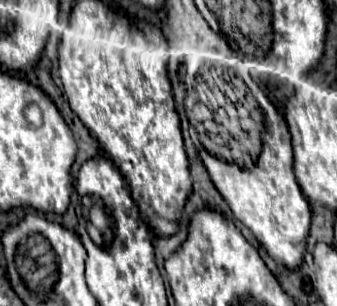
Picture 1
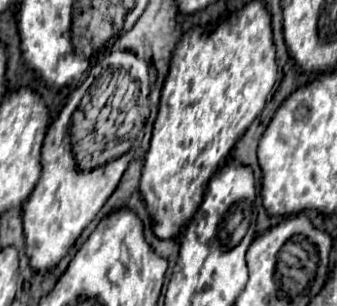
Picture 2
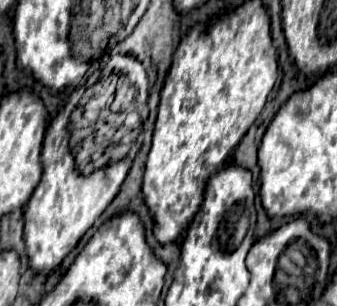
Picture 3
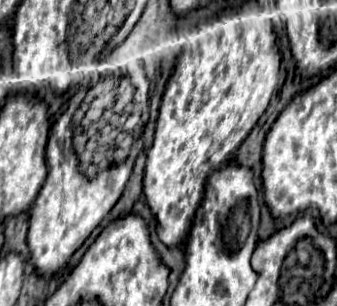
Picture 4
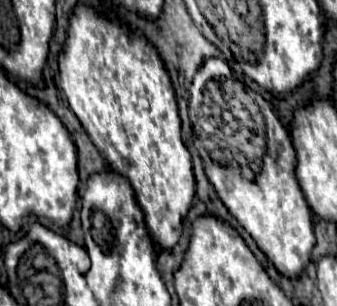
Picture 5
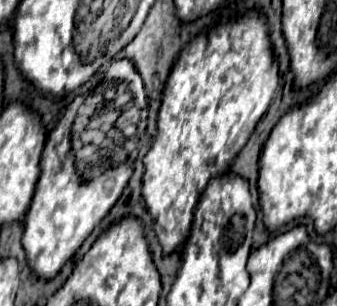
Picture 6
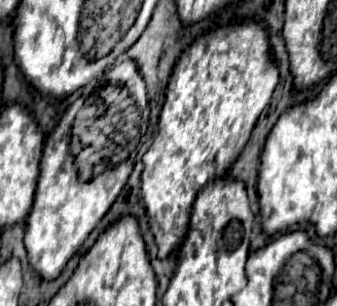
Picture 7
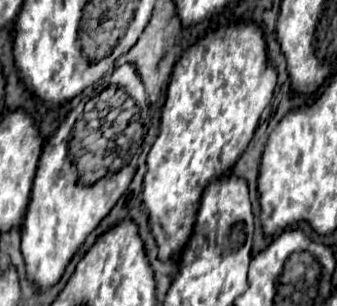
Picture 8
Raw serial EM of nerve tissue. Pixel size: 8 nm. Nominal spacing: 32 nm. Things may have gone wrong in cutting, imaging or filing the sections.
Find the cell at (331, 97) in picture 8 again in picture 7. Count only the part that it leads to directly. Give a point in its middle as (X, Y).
(314, 163)

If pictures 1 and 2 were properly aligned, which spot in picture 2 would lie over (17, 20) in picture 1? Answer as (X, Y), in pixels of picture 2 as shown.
(315, 25)

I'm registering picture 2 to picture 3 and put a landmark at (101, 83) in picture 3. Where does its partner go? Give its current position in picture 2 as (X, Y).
(103, 82)

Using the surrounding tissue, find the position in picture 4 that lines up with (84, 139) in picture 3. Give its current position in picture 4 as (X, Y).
(86, 138)

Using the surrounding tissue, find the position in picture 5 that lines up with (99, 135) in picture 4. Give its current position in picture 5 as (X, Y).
(238, 135)

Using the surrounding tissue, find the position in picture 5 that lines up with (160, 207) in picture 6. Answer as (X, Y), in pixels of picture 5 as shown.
(176, 207)

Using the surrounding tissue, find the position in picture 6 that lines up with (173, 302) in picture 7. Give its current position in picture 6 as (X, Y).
(177, 303)

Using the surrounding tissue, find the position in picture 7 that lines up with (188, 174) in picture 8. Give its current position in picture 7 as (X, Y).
(184, 177)

